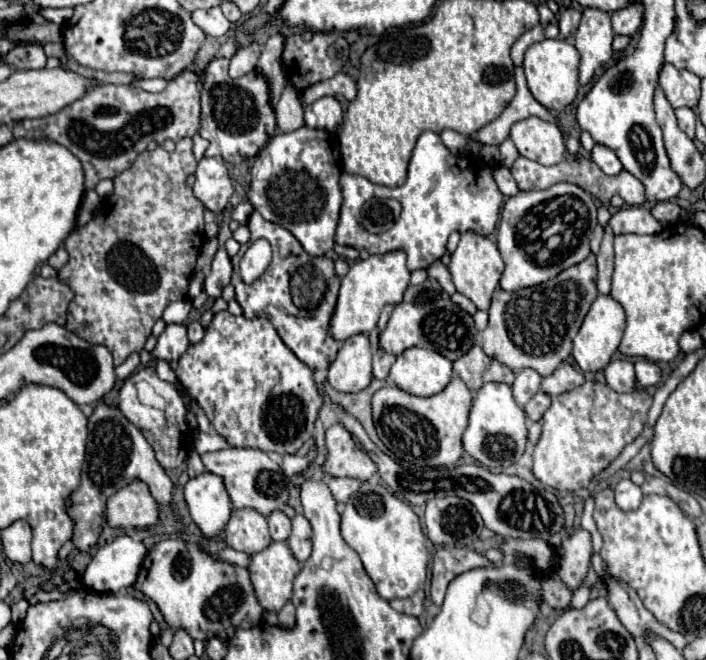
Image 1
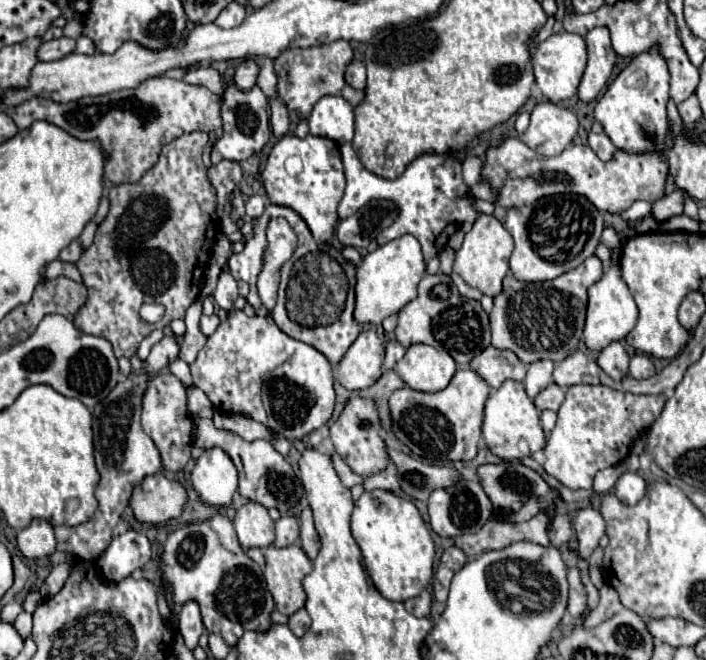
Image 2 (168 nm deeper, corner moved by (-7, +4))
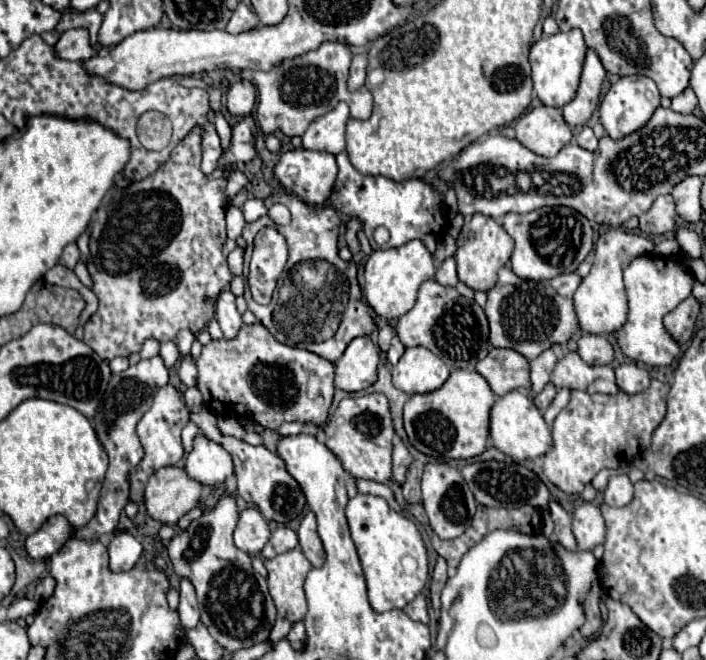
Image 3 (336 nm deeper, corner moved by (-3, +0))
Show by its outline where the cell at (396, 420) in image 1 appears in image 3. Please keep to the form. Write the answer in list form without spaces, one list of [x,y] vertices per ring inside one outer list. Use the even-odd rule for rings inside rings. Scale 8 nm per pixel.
[[[455,370],[445,384],[427,394],[415,394],[405,404],[403,418],[409,442],[435,460],[473,458],[485,452],[489,440],[489,410],[497,396],[487,388],[479,372]]]

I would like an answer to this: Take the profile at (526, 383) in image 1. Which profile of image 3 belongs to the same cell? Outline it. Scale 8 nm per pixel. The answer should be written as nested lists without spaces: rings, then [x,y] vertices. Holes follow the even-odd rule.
[[[547,350],[547,352],[541,352],[535,360],[531,360],[531,392],[533,394],[539,394],[543,390],[543,386],[549,382],[549,376],[551,376],[551,370],[555,368],[557,364],[557,358],[553,354],[553,350]]]

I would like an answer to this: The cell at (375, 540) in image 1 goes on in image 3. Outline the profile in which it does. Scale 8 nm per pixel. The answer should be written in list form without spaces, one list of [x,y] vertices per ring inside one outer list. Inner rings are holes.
[[[371,494],[349,498],[345,514],[363,564],[371,608],[379,614],[393,608],[405,608],[423,590],[429,576],[427,550],[417,526],[407,516],[389,508],[385,498]]]

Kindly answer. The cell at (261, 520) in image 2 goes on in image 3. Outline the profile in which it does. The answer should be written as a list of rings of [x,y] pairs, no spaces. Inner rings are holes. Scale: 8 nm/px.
[[[255,506],[241,510],[239,524],[235,530],[235,546],[251,556],[257,556],[271,536],[267,520]]]

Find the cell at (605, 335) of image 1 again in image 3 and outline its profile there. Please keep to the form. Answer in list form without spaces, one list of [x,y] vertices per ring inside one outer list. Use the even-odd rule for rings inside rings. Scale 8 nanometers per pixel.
[[[611,228],[607,232],[601,232],[595,242],[595,260],[591,266],[591,272],[581,280],[573,304],[579,318],[579,326],[585,334],[611,334],[619,330],[627,320],[627,294],[623,286],[623,270],[635,256],[651,254],[653,242],[635,232],[625,232],[625,228]]]

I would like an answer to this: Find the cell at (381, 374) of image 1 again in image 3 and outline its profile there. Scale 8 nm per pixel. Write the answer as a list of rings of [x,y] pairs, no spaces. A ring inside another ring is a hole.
[[[393,336],[393,342],[391,342],[391,348],[389,348],[389,352],[387,352],[387,362],[395,366],[395,364],[397,364],[397,360],[401,358],[403,350],[405,350],[405,346],[401,344],[401,340],[399,340],[397,336]]]

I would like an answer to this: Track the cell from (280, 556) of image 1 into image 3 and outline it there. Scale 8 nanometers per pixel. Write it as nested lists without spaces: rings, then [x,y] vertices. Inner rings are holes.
[[[295,548],[265,560],[265,566],[269,570],[269,594],[275,600],[279,616],[287,618],[289,622],[303,620],[307,614],[303,582],[313,568],[311,562],[303,556],[301,550]]]

